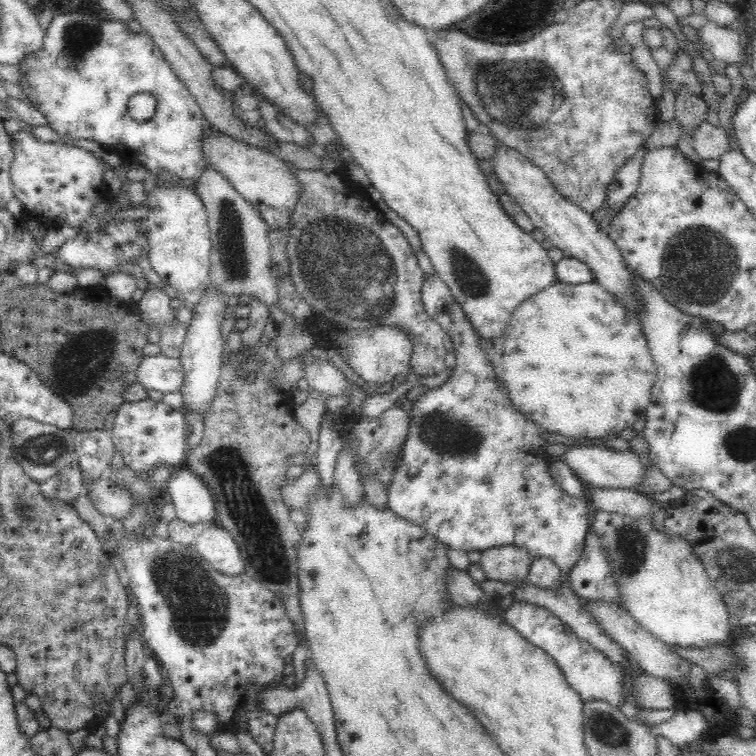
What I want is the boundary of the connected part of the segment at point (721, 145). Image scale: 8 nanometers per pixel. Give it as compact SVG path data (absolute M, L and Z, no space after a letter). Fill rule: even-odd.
M705 120L694 130L692 146L702 160L708 160L716 159L721 153L728 151L730 143L728 143L728 134L721 125L713 126Z

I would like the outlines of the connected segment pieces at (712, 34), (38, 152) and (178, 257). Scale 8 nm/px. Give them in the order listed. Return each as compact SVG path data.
M707 21L697 30L697 34L714 58L729 65L740 62L743 57L743 37L736 30L722 28L712 21Z
M18 130L10 133L14 158L10 163L10 179L13 182L13 195L20 200L27 217L43 214L52 219L56 227L71 225L80 228L91 216L93 209L107 200L110 191L103 178L104 168L100 165L98 157L79 146L70 146L64 143L43 142L31 132Z
M156 186L147 196L148 219L144 222L148 240L149 263L162 282L171 284L178 292L192 292L202 283L209 283L211 237L207 211L195 186Z

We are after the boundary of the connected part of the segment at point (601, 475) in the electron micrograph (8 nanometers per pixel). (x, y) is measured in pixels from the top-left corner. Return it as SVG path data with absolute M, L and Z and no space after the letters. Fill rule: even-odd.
M570 445L568 450L561 456L564 461L573 470L573 474L583 483L598 488L624 488L634 489L643 479L642 458L632 451L618 452L611 450L604 445Z

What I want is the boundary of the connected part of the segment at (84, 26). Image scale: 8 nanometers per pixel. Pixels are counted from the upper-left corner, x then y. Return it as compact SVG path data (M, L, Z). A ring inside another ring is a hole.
M78 12L58 14L44 32L42 50L18 62L25 94L46 117L47 124L63 137L93 140L102 146L115 146L131 164L144 166L148 175L169 171L182 180L198 181L206 168L201 138L210 127L192 93L176 76L162 51L146 32L132 32L123 21L110 22ZM152 93L156 97L156 114L148 122L136 122L127 115L127 102L133 94Z

